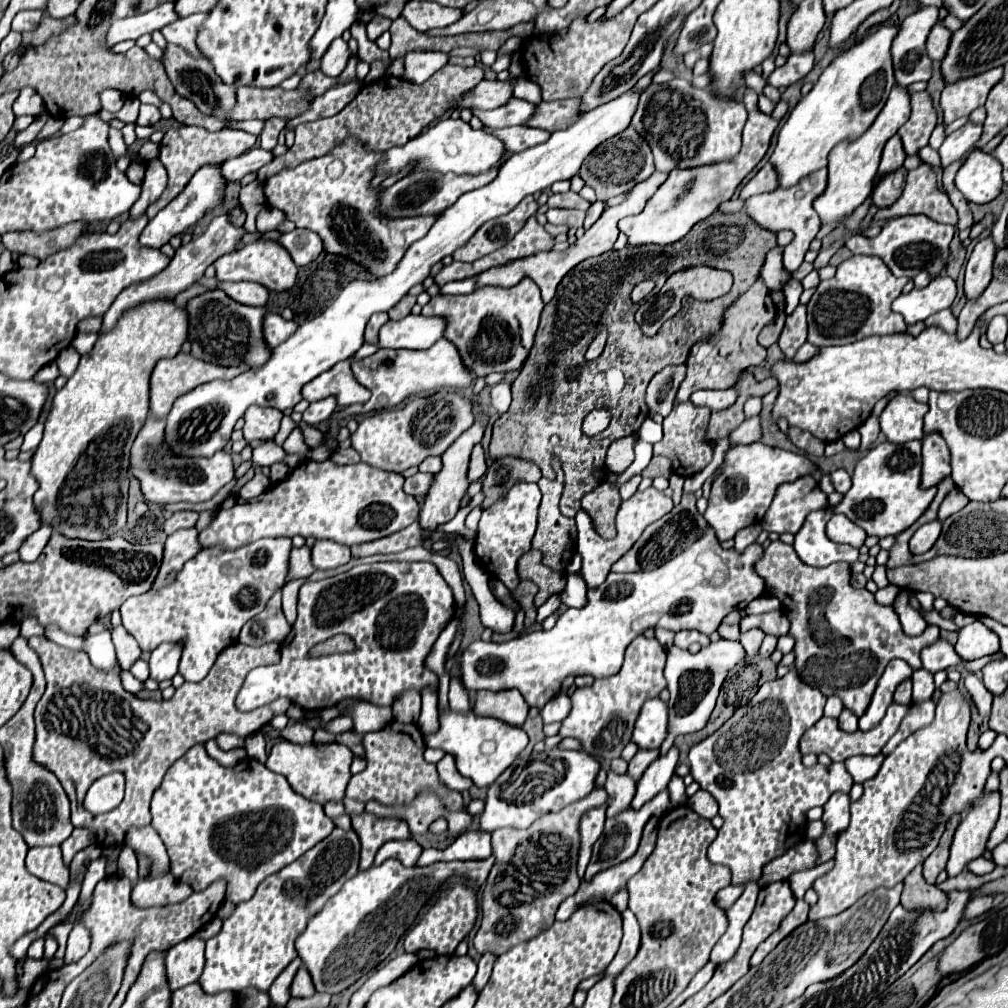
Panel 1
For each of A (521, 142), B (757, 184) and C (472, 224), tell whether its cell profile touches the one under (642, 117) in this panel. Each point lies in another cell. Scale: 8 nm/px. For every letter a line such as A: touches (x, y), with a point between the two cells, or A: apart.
A: apart
B: apart
C: touches (636, 108)

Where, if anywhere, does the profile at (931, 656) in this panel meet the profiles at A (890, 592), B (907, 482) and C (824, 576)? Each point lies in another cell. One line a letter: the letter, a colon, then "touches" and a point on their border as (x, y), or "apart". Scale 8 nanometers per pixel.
A: apart
B: apart
C: touches (922, 648)

